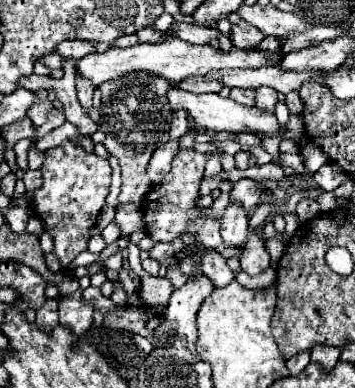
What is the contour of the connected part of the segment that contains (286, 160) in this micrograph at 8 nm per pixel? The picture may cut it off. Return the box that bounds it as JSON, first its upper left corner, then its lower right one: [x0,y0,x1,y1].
[281,153,307,173]

